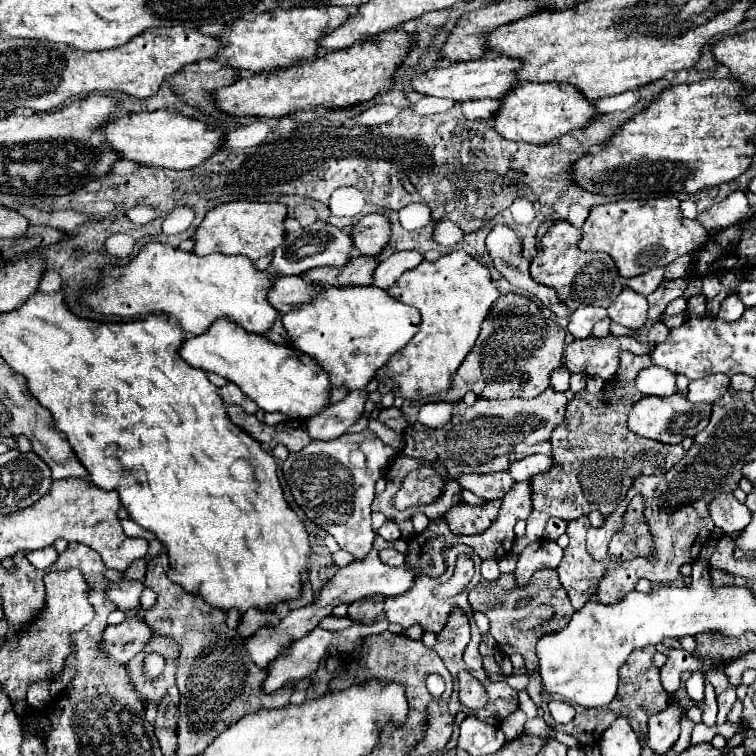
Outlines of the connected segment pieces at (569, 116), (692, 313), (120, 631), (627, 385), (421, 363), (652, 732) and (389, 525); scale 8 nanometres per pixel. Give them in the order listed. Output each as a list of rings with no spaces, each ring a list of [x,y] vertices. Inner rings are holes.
[[[516,83],[516,87],[500,99],[492,127],[510,141],[550,143],[572,129],[584,127],[592,117],[596,117],[596,111],[590,101],[568,83]]]
[[[692,297],[688,299],[688,317],[704,317],[706,311],[706,297]]]
[[[126,617],[120,625],[108,625],[102,635],[100,651],[106,653],[108,661],[128,663],[136,653],[142,651],[144,643],[150,639],[152,631],[148,625],[134,617]]]
[[[622,351],[618,357],[620,367],[610,383],[604,383],[598,393],[582,389],[572,401],[568,401],[568,421],[552,433],[552,469],[532,479],[534,509],[526,519],[526,533],[514,541],[512,553],[520,555],[526,545],[540,541],[550,517],[572,521],[580,515],[588,515],[590,511],[610,515],[638,475],[666,473],[684,457],[686,451],[682,445],[664,445],[660,441],[636,437],[628,431],[628,409],[632,409],[632,405],[642,397],[642,393],[634,387],[634,377],[640,369],[650,367],[652,359],[648,355],[638,357],[630,351]]]
[[[454,251],[436,261],[424,259],[416,269],[404,271],[388,293],[398,301],[416,307],[422,315],[422,323],[408,345],[394,353],[388,359],[388,365],[376,373],[380,395],[392,393],[394,397],[420,401],[448,391],[458,367],[480,333],[480,323],[488,315],[492,303],[500,297],[488,269],[468,253]]]
[[[670,705],[648,719],[648,745],[654,753],[666,753],[678,741],[680,713],[680,707]]]
[[[386,521],[386,523],[378,529],[378,535],[384,537],[386,541],[396,541],[396,539],[400,539],[400,529],[398,529],[398,525],[396,525],[394,521]]]

